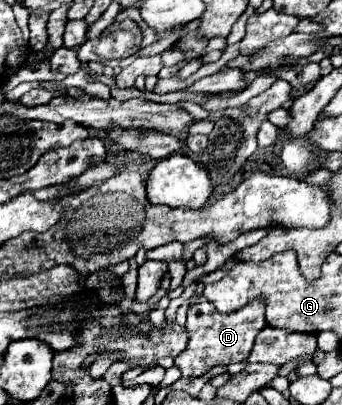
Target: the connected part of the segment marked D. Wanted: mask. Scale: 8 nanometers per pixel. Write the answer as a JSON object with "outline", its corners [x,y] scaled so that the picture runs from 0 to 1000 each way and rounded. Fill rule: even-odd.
{"outline":[[[582,733],[570,753],[558,753],[547,773],[547,822],[553,852],[547,862],[512,881],[512,901],[529,911],[535,931],[588,931],[629,901],[675,901],[728,881],[740,842],[751,822],[775,807],[775,743],[763,733],[728,743],[699,768],[646,778],[635,763],[599,738]]]}

